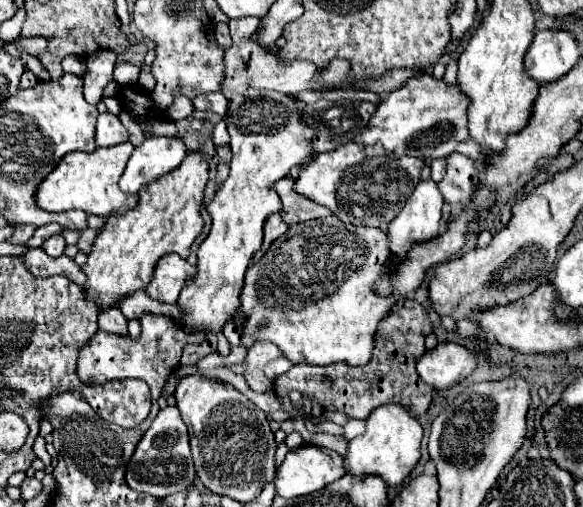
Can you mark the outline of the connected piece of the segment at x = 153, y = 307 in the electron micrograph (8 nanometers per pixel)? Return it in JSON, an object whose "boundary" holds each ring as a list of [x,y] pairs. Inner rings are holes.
{"boundary":[[[136,291],[130,295],[130,299],[122,299],[116,305],[126,319],[140,319],[144,313],[156,313],[156,315],[168,315],[174,321],[182,321],[182,313],[178,305],[170,305],[170,303],[158,303],[154,299],[150,299],[144,291]]]}

